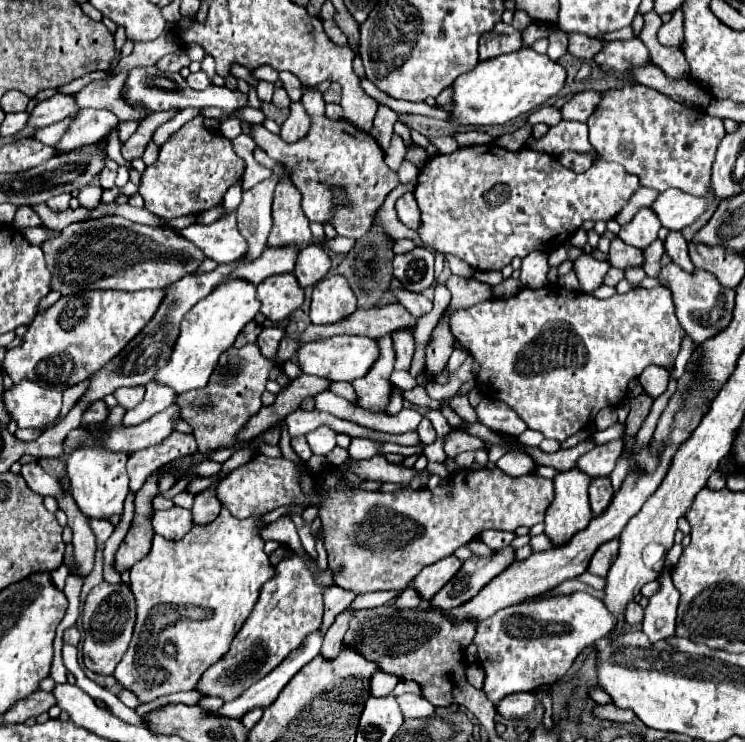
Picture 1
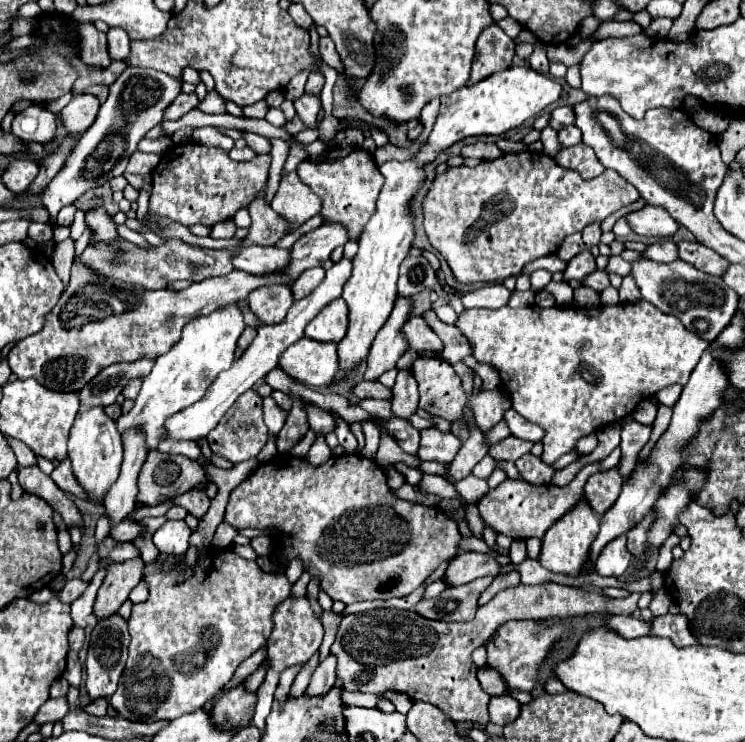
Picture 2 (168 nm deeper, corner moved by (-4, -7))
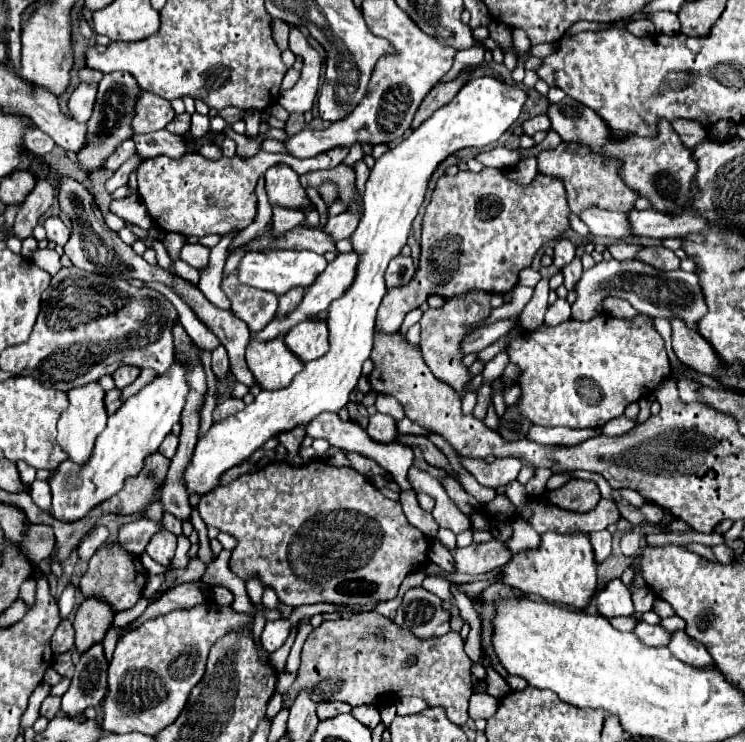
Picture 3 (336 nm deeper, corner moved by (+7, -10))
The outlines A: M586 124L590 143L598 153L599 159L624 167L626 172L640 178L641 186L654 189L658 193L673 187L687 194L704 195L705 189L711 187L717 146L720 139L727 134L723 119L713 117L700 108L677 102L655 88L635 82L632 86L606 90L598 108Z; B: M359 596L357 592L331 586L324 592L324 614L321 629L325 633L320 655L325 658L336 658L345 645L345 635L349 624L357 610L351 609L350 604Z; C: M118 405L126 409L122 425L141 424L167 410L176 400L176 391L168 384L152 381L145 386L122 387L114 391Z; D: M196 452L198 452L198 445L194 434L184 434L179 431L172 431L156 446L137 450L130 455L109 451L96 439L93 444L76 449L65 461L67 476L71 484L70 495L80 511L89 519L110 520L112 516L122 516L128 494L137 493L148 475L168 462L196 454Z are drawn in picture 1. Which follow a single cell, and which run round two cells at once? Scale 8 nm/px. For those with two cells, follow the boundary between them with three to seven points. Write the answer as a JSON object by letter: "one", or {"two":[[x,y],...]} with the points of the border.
{"A":"one","B":{"two":[[349,607],[344,609],[333,620],[325,633]]},"C":{"two":[[145,386],[142,401],[127,411]]},"D":{"two":[[129,455],[126,460],[126,470],[128,486],[131,491]]}}

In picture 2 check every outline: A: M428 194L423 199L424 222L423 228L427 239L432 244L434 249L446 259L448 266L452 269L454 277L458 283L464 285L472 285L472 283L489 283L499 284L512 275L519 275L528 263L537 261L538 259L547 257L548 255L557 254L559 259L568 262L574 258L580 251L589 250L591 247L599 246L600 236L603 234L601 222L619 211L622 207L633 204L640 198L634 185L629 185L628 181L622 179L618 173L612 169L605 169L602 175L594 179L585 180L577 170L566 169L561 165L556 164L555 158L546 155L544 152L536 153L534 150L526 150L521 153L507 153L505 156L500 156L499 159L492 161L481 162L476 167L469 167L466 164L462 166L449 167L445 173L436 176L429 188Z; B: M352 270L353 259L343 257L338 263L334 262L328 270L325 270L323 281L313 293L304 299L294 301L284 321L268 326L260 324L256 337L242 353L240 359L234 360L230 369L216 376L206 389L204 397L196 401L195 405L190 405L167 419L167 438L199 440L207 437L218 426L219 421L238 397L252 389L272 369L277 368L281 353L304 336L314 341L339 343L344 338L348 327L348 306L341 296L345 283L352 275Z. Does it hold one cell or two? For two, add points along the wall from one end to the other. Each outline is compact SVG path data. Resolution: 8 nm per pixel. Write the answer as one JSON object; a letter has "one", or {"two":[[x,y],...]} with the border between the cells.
{"A":{"two":[[601,221],[591,222],[582,230],[569,234],[556,249],[557,253]]},"B":{"two":[[340,297],[328,303],[307,324],[304,329],[305,335]]}}

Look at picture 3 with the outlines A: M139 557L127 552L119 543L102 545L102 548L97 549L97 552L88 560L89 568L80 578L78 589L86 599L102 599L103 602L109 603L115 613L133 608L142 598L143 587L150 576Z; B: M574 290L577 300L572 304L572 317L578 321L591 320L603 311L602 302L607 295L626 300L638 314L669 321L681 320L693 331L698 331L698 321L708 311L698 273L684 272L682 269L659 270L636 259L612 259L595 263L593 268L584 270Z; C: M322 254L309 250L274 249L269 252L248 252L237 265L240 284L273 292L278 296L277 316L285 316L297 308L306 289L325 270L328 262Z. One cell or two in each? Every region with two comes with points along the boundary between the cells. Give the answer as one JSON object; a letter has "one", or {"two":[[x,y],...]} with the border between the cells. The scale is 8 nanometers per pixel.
{"A":"one","B":"one","C":{"two":[[305,289],[301,286],[293,286],[278,297]]}}

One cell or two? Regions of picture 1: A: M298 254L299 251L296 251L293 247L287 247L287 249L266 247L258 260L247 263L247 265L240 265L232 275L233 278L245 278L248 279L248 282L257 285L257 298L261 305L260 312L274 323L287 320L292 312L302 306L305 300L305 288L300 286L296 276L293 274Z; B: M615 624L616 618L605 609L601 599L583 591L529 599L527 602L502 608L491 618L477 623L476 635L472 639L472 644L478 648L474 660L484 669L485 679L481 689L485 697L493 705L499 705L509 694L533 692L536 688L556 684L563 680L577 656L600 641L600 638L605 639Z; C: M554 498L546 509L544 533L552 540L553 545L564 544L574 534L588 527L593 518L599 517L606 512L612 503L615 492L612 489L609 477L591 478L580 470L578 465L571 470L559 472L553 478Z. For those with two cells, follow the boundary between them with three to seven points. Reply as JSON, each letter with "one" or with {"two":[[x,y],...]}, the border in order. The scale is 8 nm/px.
{"A":{"two":[[292,273],[284,272],[270,275],[256,284]]},"B":"one","C":{"two":[[592,478],[587,490],[592,516]]}}

